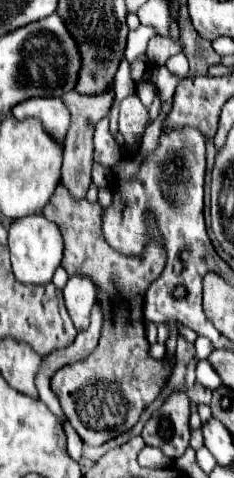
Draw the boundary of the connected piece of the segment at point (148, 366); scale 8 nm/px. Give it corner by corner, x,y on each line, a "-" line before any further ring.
58,184
56,192
52,194
50,202
44,206
42,212
48,220
52,220
64,238
64,258
62,258
62,266
66,268
66,272
72,274
88,274
96,288
98,288
98,302
102,306
104,312
104,330
102,330
102,338
100,344
96,346
96,350
82,362
76,364
68,364
64,368
60,368
54,378
52,378
52,392
56,392
56,396
60,398
62,410
68,416
72,428
80,434
80,438
88,444
88,446
100,446
124,432
128,432
138,420
140,414
146,410
146,406
150,406
160,390
164,388
166,380
170,378
172,370
166,368
164,362
154,360
148,356
148,340
146,340
146,332
144,332
144,312
142,312
142,300
144,300
144,290
148,288
148,284
158,278
160,270
164,268
164,250
160,248
160,236
156,234
156,228
152,224
152,220
148,220
150,232
152,232
152,242
148,244
146,252
142,258
132,258
132,256
124,256
118,250
114,250
102,234
102,216
104,210
100,206
100,202
88,202
88,200
80,200
74,202
74,198
68,194
64,184

